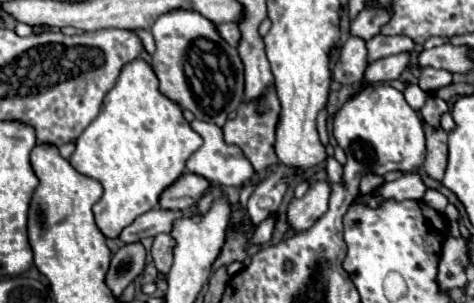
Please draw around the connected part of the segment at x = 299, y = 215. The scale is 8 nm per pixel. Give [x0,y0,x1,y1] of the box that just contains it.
[288,180,330,232]

